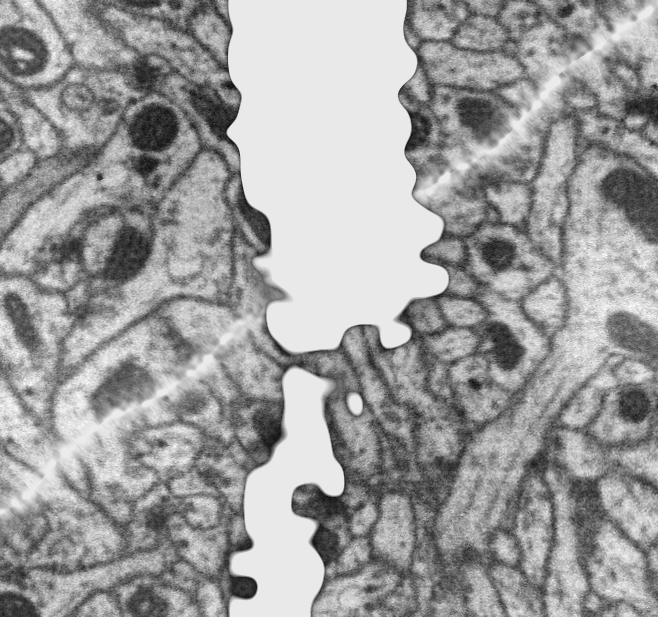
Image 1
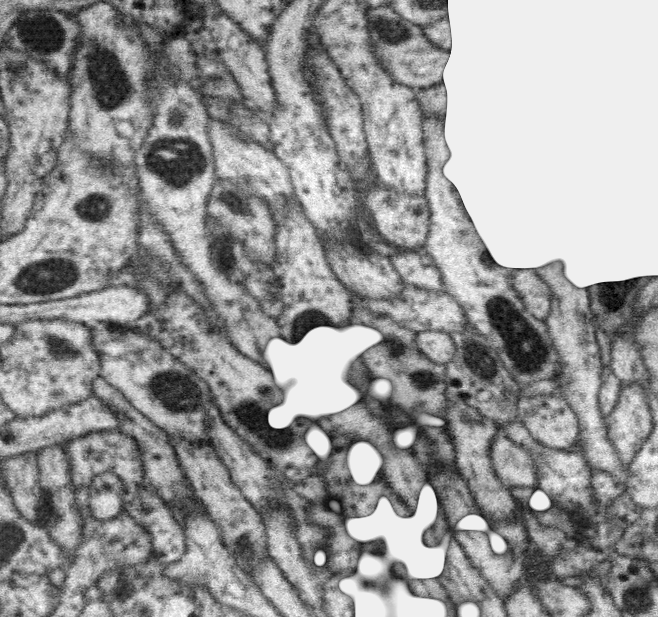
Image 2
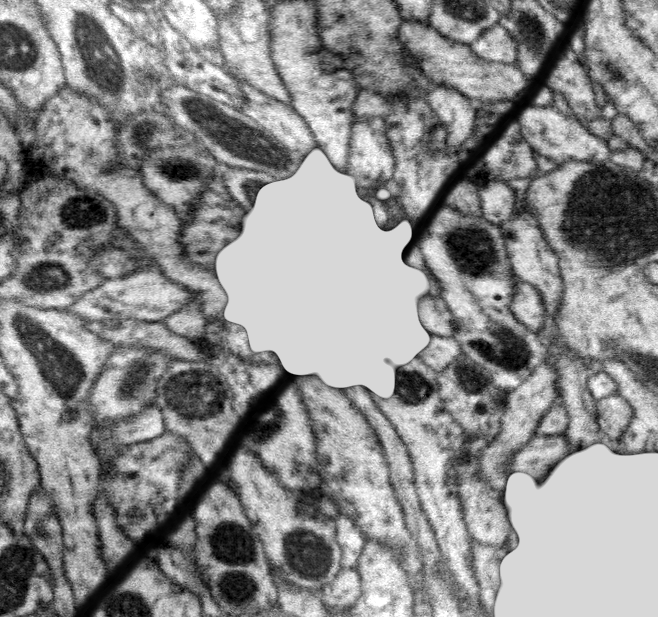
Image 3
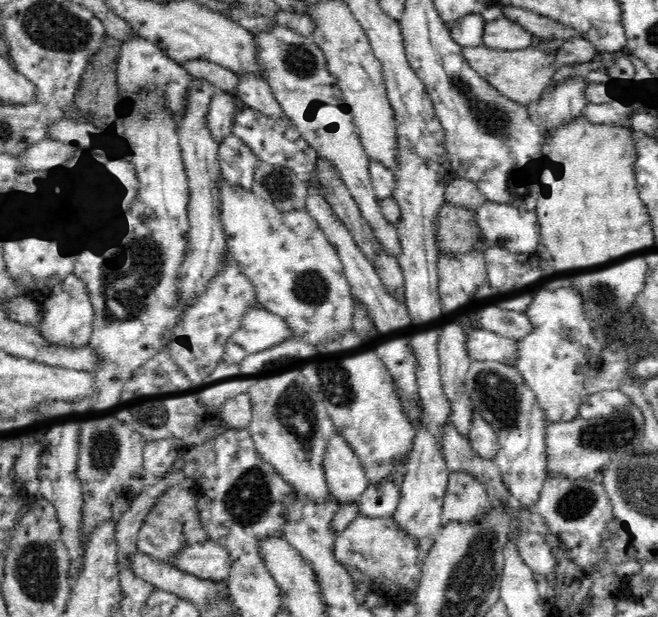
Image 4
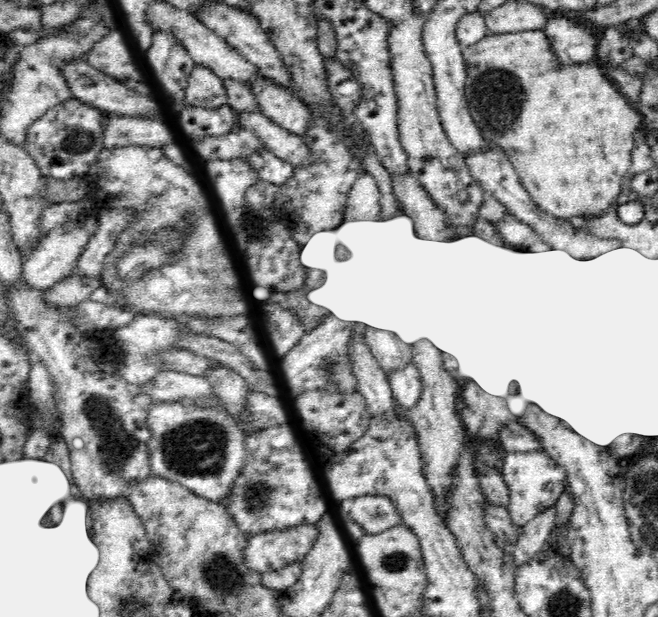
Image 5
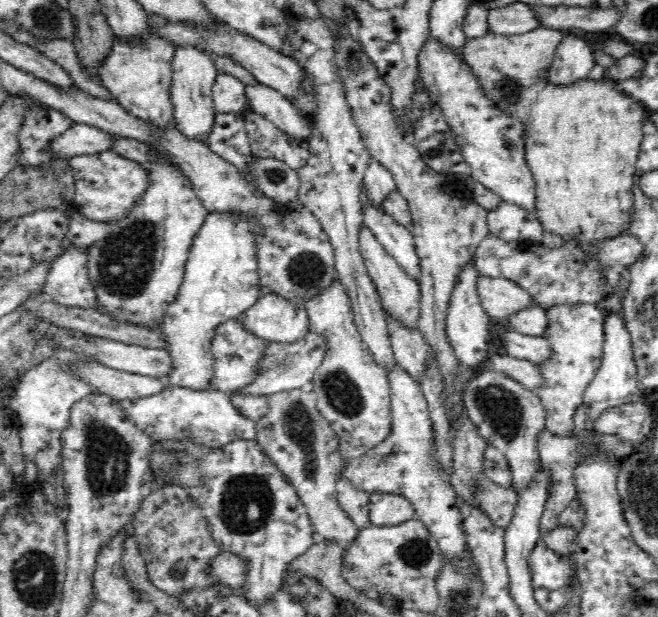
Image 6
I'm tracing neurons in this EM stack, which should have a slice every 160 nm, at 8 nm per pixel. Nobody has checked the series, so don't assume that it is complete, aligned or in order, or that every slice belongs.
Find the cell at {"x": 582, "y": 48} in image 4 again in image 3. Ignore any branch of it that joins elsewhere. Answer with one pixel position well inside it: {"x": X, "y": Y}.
{"x": 447, "y": 63}

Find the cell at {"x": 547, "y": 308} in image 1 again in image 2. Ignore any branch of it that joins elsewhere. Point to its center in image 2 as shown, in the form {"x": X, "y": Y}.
{"x": 535, "y": 293}

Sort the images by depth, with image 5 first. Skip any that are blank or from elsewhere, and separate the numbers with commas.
5, 6, 4, 1, 3, 2

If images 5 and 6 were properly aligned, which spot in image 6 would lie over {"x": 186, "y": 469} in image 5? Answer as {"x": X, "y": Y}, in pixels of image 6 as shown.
{"x": 173, "y": 475}

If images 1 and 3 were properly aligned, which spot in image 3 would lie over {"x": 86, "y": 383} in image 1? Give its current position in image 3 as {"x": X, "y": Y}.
{"x": 100, "y": 383}

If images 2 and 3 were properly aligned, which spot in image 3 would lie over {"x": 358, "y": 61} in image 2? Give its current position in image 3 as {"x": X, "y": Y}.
{"x": 379, "y": 68}

